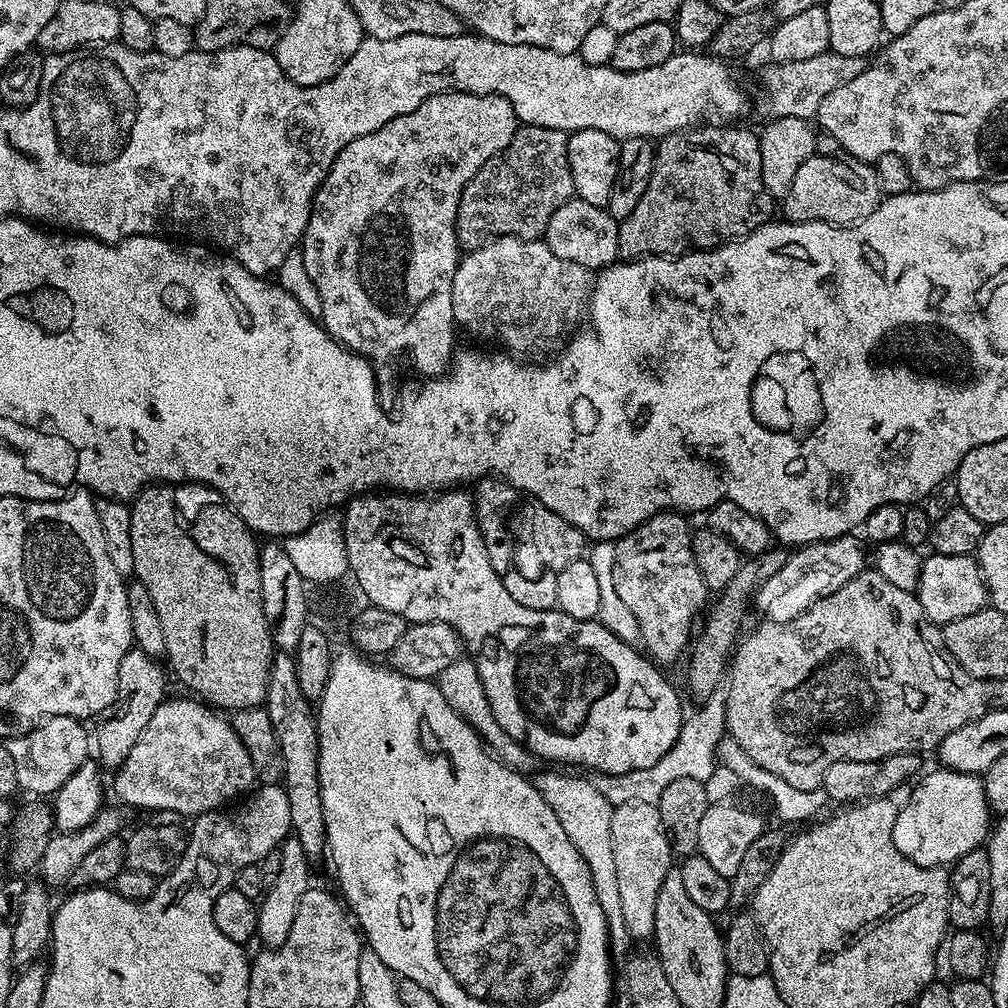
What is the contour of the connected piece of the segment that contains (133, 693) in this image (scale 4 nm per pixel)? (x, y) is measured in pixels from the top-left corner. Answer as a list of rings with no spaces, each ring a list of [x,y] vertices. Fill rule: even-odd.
[[[135,646],[128,649],[126,658],[122,658],[122,666],[118,666],[117,696],[114,702],[110,702],[110,706],[106,706],[106,710],[102,710],[94,720],[96,724],[94,752],[105,769],[115,770],[122,762],[126,762],[126,754],[134,750],[134,742],[138,742],[146,722],[154,718],[154,710],[158,710],[158,706],[164,703],[165,669],[162,664],[160,669],[160,664],[159,659],[146,655],[143,650]]]

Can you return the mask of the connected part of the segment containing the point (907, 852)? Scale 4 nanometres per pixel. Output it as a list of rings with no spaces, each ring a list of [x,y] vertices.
[[[945,767],[939,771],[921,775],[915,781],[916,789],[909,794],[904,808],[902,804],[897,811],[892,831],[898,851],[924,868],[953,865],[970,850],[981,847],[990,835],[990,809],[983,779]]]

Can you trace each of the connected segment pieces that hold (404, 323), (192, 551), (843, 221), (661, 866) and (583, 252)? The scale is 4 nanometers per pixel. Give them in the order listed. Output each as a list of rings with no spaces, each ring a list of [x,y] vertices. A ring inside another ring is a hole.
[[[443,92],[434,94],[418,106],[410,114],[402,114],[394,118],[394,122],[386,122],[386,126],[379,128],[377,132],[366,134],[362,138],[354,138],[350,146],[346,146],[334,158],[326,178],[316,191],[312,199],[312,213],[308,219],[308,225],[304,231],[302,251],[306,262],[306,271],[318,290],[320,299],[320,316],[325,330],[334,337],[337,342],[344,345],[359,356],[365,356],[373,365],[388,364],[399,356],[408,355],[408,360],[417,368],[419,375],[424,378],[435,378],[444,375],[448,371],[454,353],[457,351],[456,332],[458,325],[452,309],[452,287],[454,286],[454,274],[456,266],[462,259],[462,249],[456,240],[456,215],[458,214],[458,202],[462,198],[462,190],[502,150],[510,146],[514,138],[518,121],[514,114],[514,106],[506,102],[504,96],[479,96],[478,94],[466,94],[465,92]]]
[[[157,484],[143,488],[131,501],[130,507],[130,543],[134,549],[134,576],[142,585],[146,586],[146,594],[150,594],[150,602],[154,602],[154,610],[162,621],[162,634],[166,637],[167,667],[189,688],[189,693],[198,695],[203,701],[213,707],[226,712],[237,712],[242,709],[261,707],[264,702],[268,679],[272,669],[274,645],[270,623],[263,612],[261,579],[259,577],[259,554],[261,547],[251,528],[244,523],[240,515],[227,504],[221,502],[220,493],[202,484]]]
[[[814,155],[798,166],[798,174],[794,174],[794,183],[790,185],[790,194],[782,198],[782,216],[794,222],[821,220],[827,224],[851,226],[866,219],[880,205],[881,199],[878,174],[869,161],[841,158],[839,155]]]
[[[622,802],[615,805],[610,818],[610,842],[614,842],[614,863],[618,869],[618,891],[622,901],[622,918],[633,941],[644,940],[655,933],[654,910],[658,890],[674,866],[672,841],[660,817],[659,807],[650,802]]]
[[[573,198],[567,200],[554,214],[550,214],[550,222],[543,234],[544,243],[566,262],[574,262],[589,270],[599,270],[617,263],[620,256],[618,246],[619,223],[608,213],[607,208],[590,206],[590,202]]]

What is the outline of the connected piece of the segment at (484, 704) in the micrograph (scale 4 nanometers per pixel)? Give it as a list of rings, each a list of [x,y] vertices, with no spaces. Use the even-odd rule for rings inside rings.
[[[470,658],[455,660],[452,664],[443,668],[438,675],[438,683],[442,690],[442,698],[450,702],[450,706],[468,725],[480,735],[489,752],[495,756],[498,762],[502,762],[507,768],[512,768],[521,774],[532,774],[538,765],[537,757],[533,756],[525,744],[520,744],[502,726],[498,726],[498,718],[494,718],[494,710],[490,710],[490,702],[486,698],[486,690],[482,690],[482,682],[478,678],[478,670]]]

